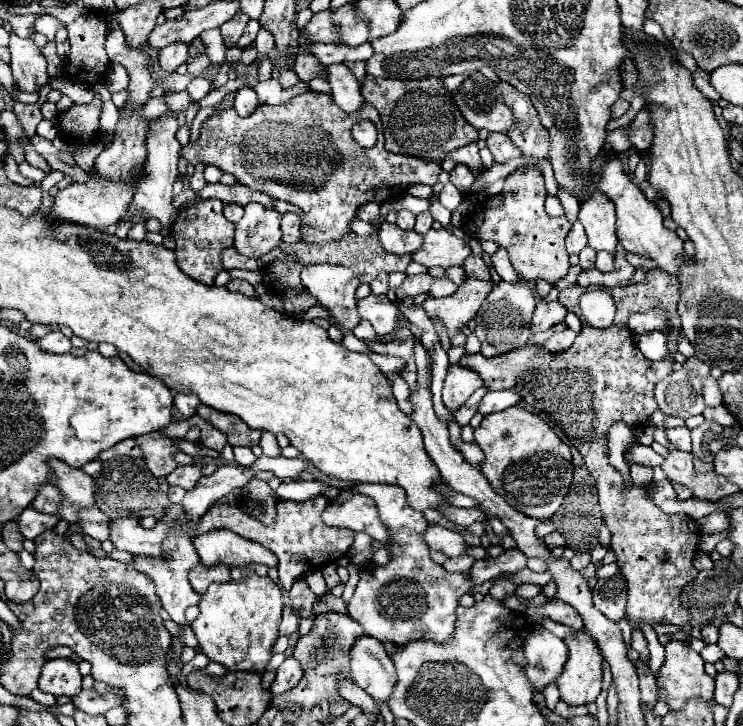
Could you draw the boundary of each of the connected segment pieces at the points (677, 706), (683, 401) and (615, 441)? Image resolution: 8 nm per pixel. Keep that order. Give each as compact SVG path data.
M671 640L669 644L665 644L665 662L657 672L657 686L659 698L665 698L669 710L681 710L689 698L701 698L705 702L711 702L715 680L705 672L703 664L703 658L681 640Z
M697 356L687 358L679 372L669 374L655 386L655 400L665 416L689 418L705 410L701 396L703 380L709 376L711 366Z
M619 422L609 432L609 458L611 458L611 464L615 468L619 468L623 474L629 474L627 464L623 460L623 452L625 452L625 448L631 448L635 442L637 442L635 430L629 428L627 424Z

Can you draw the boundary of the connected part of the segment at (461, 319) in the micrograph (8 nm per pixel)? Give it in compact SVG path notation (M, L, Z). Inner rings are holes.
M465 276L465 282L451 298L427 298L423 308L429 316L437 316L449 328L451 336L461 332L471 318L475 318L481 302L493 290L495 282L477 280L473 276Z

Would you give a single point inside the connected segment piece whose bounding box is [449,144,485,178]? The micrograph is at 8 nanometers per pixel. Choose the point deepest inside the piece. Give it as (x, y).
(469, 155)

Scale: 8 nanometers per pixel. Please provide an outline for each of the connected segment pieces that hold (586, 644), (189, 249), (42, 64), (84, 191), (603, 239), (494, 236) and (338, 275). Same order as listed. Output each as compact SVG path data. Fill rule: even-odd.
M585 630L567 636L565 644L569 648L569 658L563 666L563 674L557 678L561 700L569 706L591 704L601 694L603 656Z
M201 200L201 202L193 204L193 206L187 206L187 208L179 210L177 236L173 236L175 242L177 242L175 254L177 254L179 268L187 276L191 276L193 280L203 282L203 284L209 286L215 280L215 276L223 270L221 252L225 248L233 246L233 232L235 232L235 224L225 220L221 200ZM197 252L199 252L199 260L197 260Z
M11 38L9 42L13 78L17 88L23 92L39 92L43 86L49 84L47 62L41 54L41 48L35 46L31 38Z
M91 170L87 182L81 182L81 184L73 182L71 186L57 192L51 212L53 212L53 216L63 218L67 222L85 224L85 226L103 230L109 224L117 224L125 216L125 210L131 204L133 192L137 190L137 182L139 180L133 180L133 184L113 184L113 180L105 180L105 178L97 176L95 170Z
M595 192L591 200L585 200L579 210L579 222L585 226L591 248L615 254L615 208L607 196Z
M521 168L507 176L503 188L503 204L497 208L479 208L475 214L467 216L465 228L477 240L495 240L499 246L507 248L513 268L521 278L535 282L537 278L549 284L557 282L567 274L567 250L565 236L571 230L567 218L549 218L545 212L545 184L539 168Z
M309 264L301 270L303 288L337 318L341 328L353 330L359 324L355 290L361 284L353 270L341 264Z

